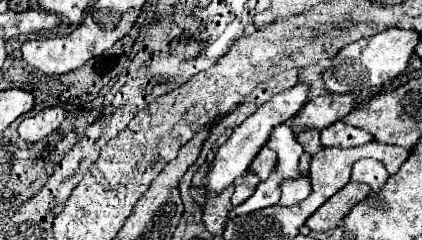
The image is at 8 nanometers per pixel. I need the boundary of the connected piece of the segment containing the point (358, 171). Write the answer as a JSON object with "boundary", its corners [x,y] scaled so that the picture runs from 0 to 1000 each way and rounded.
{"boundary":[[[848,667],[834,700],[834,750],[867,758],[877,775],[877,817],[896,817],[919,750],[919,717],[900,667]]]}

